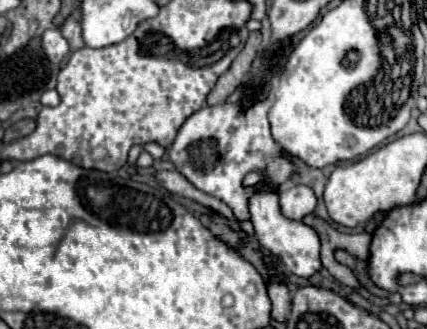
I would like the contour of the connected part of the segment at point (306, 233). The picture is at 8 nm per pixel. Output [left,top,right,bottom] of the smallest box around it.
[249,190,321,278]

